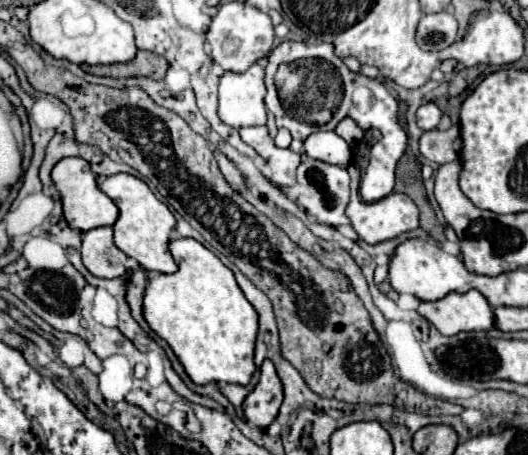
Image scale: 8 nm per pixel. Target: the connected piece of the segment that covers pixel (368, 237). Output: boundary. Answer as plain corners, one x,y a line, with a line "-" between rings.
349,164
349,176
351,176
351,200
347,206
347,216
355,228
355,232
359,234
361,240
365,240
367,244
377,244
389,238
395,238
399,234
411,232
419,226
419,212
417,206
413,204
413,200
409,200
409,196
405,194
389,194
377,202
365,202
359,194
359,182
361,182
361,172
357,164

